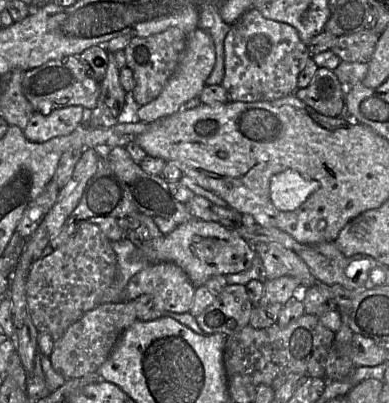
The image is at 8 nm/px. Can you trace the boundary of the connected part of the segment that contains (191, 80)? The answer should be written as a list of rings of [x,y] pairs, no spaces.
[[[199,27],[187,34],[186,47],[181,55],[178,67],[168,80],[157,98],[142,105],[137,111],[141,122],[152,123],[178,112],[183,104],[193,98],[199,98],[205,81],[209,77],[215,63],[215,51],[212,39]]]

